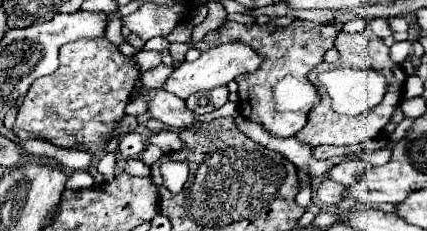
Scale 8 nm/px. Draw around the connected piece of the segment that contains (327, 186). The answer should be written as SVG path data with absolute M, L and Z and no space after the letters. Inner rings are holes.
M323 179L317 187L317 199L325 205L335 205L343 199L343 191L345 191L343 185L335 183L333 179Z

